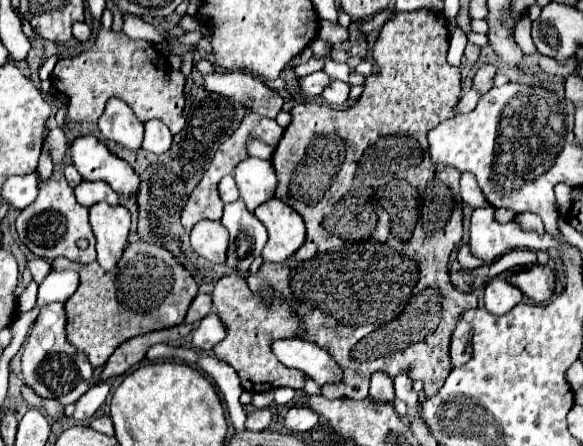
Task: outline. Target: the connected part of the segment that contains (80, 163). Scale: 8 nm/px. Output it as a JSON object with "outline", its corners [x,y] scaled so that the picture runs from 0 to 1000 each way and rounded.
{"outline":[[[161,303],[134,307],[120,325],[120,352],[141,401],[182,406],[199,433],[213,433],[216,442],[237,433],[237,388],[216,361],[192,348]]]}

